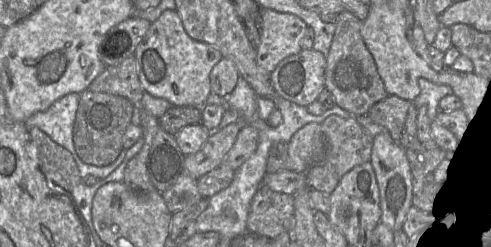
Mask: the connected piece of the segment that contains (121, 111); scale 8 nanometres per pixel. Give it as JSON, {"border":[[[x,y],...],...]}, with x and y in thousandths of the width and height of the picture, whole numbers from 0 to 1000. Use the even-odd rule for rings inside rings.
{"border":[[[181,360],[163,377],[149,502],[149,583],[171,660],[206,676],[238,644],[251,603],[253,543],[267,498],[273,433],[265,405],[248,389]]]}

